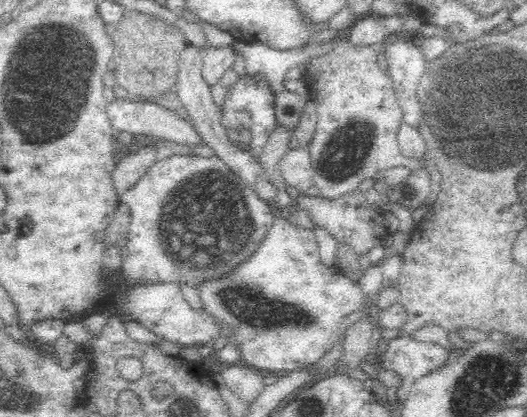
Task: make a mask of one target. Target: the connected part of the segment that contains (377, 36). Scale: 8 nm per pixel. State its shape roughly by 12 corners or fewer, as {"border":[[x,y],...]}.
{"border":[[362,16],[350,28],[358,46],[378,46],[396,34],[398,18]]}

